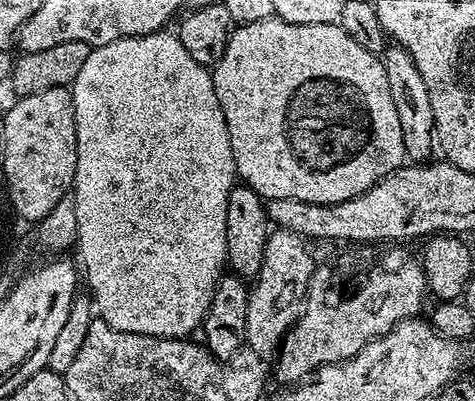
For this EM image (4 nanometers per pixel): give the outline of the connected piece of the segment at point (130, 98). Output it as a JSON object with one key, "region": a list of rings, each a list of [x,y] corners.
{"region":[[[169,30],[152,32],[146,36],[132,36],[111,42],[107,46],[92,49],[74,78],[71,91],[75,102],[75,138],[77,139],[77,165],[71,189],[75,202],[77,243],[75,252],[81,255],[80,267],[83,280],[89,283],[87,289],[96,315],[115,330],[131,334],[147,334],[175,340],[197,332],[205,320],[215,294],[215,286],[227,268],[227,198],[238,183],[237,167],[231,150],[231,138],[227,134],[227,122],[223,106],[215,94],[212,71],[206,65],[195,62],[183,42]]]}

